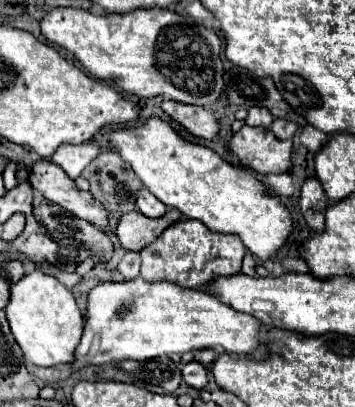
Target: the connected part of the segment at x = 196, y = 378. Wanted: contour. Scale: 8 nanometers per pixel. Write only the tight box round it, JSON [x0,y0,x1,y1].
[182,361,208,389]

